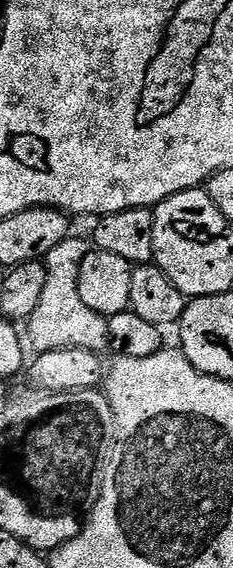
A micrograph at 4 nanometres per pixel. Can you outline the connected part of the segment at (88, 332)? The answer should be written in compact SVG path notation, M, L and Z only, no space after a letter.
M68 235L63 242L45 258L47 266L47 282L45 291L41 291L41 303L37 303L37 311L29 319L31 325L31 341L39 347L70 347L86 345L88 347L103 347L108 344L107 318L97 311L85 307L85 299L79 294L79 268L89 252L86 245L76 235Z

